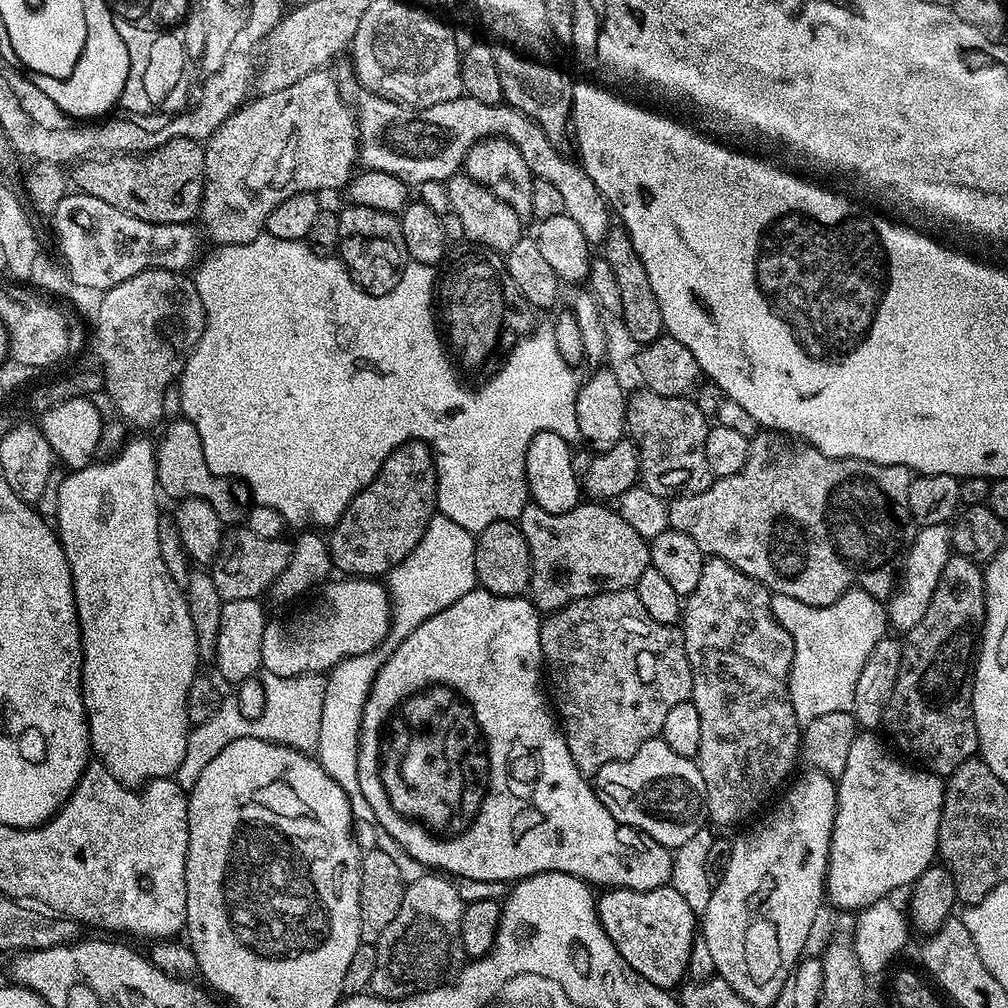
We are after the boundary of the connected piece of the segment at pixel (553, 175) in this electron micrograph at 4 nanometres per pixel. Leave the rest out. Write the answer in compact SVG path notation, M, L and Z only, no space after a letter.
M351 67L335 69L334 75L343 91L351 94L350 104L356 114L356 127L358 129L358 160L365 169L374 171L385 171L386 174L396 175L409 186L419 186L426 182L435 180L447 182L452 176L457 175L464 167L466 154L480 140L489 138L503 138L511 140L522 150L522 158L526 158L526 166L530 166L533 177L542 182L554 182L562 197L564 214L578 222L588 242L592 246L603 245L604 239L608 236L610 227L610 209L604 201L603 194L590 182L590 178L580 167L575 159L567 160L560 153L561 149L546 138L542 126L531 120L526 114L522 114L517 108L509 108L507 103L483 104L469 96L460 95L458 99L450 102L442 102L438 106L430 106L419 110L409 110L403 104L397 104L394 100L385 100L383 96L375 96L373 92L367 92L364 88L358 87L358 81Z

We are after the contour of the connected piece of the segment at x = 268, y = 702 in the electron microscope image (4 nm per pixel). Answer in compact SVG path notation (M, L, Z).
M264 672L259 680L260 688L264 691L264 709L257 720L248 721L243 710L234 701L225 699L217 704L216 712L209 720L195 725L189 731L186 758L182 758L182 766L178 766L174 774L175 780L185 790L191 789L192 784L198 782L198 774L206 770L206 762L210 762L210 758L214 758L218 750L226 750L226 746L230 746L230 742L238 738L253 736L259 740L285 744L287 748L296 748L299 752L315 753L318 730L322 730L322 702L326 699L325 677L305 672L299 676L282 678L278 674Z

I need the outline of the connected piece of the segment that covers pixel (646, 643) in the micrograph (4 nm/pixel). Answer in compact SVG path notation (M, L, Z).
M623 588L617 592L599 592L593 596L578 598L565 608L559 608L556 612L545 615L540 625L540 654L543 667L546 669L547 683L548 680L552 683L550 700L558 713L558 720L565 735L564 741L574 758L574 766L578 766L578 770L589 778L595 777L596 772L602 770L602 766L606 766L610 762L618 762L638 754L638 750L642 750L642 746L646 746L646 742L660 736L662 722L666 722L670 709L678 706L678 702L686 702L692 698L692 671L690 662L686 658L683 631L674 624L654 622L654 618L650 618L650 614L646 614L646 609L642 607L636 591L630 588Z

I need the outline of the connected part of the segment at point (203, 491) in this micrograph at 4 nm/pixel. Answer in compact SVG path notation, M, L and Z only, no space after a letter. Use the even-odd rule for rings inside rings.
M183 416L172 419L164 430L160 440L157 439L156 449L156 482L159 491L173 500L181 500L186 497L201 497L214 506L220 521L227 525L235 525L243 514L248 504L251 505L251 492L244 481L235 479L223 479L212 474L206 465L205 450L202 449L201 435L197 426Z

